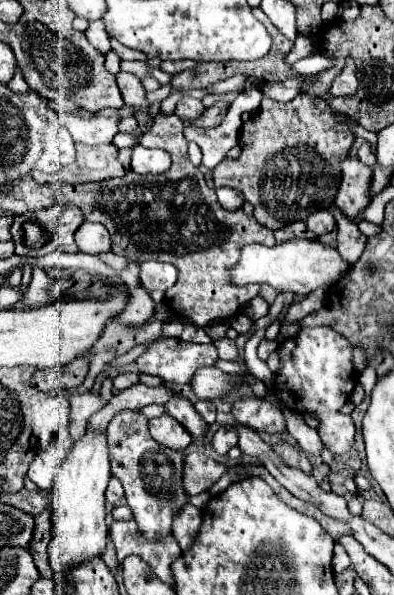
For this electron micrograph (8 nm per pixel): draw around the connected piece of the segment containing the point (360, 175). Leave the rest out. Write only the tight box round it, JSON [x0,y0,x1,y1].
[335,155,371,219]

